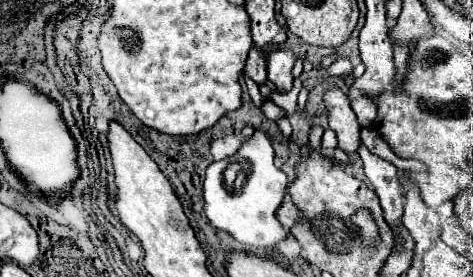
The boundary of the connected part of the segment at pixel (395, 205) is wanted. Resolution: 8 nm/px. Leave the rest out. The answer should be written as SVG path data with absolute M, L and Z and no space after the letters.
M360 145L358 153L364 161L364 173L370 179L370 183L374 185L380 205L384 209L384 219L394 233L392 251L402 251L404 239L400 237L400 221L404 215L404 195L402 195L402 189L398 183L398 169L392 163L380 159L378 155L370 153L366 145Z

